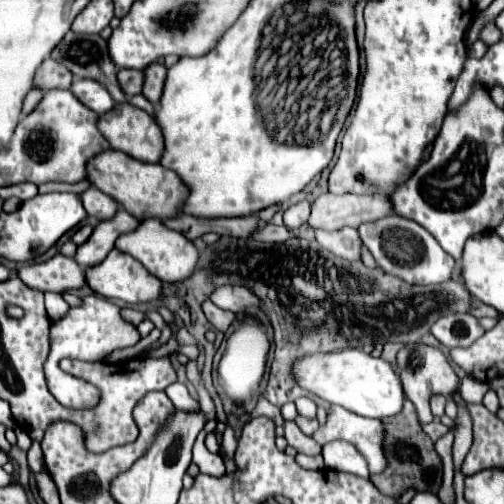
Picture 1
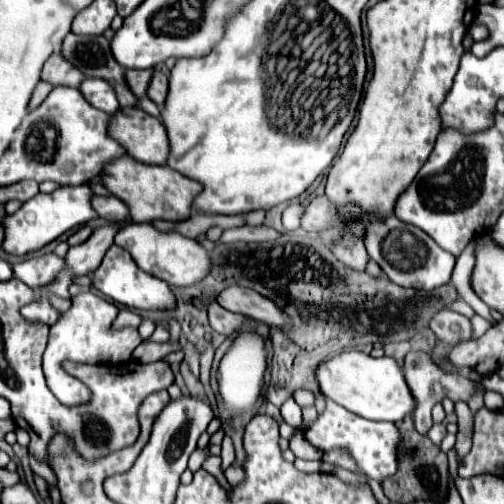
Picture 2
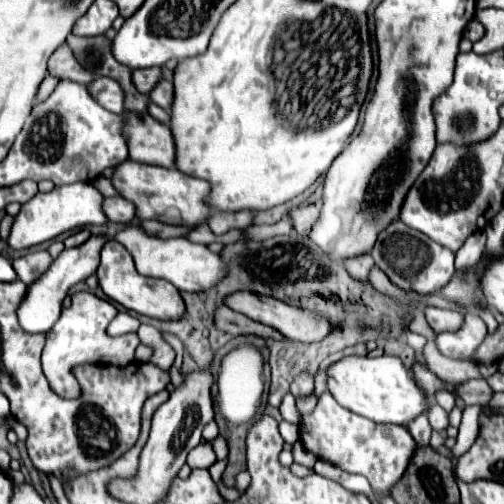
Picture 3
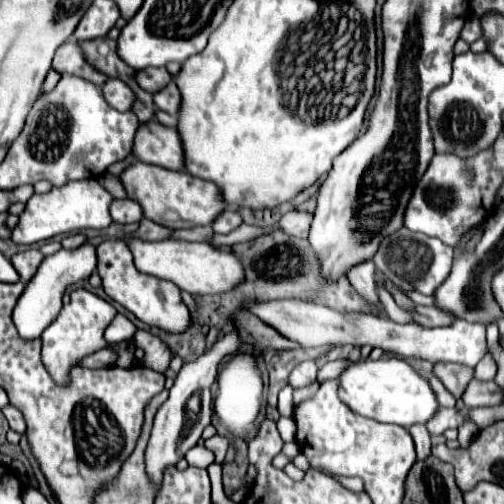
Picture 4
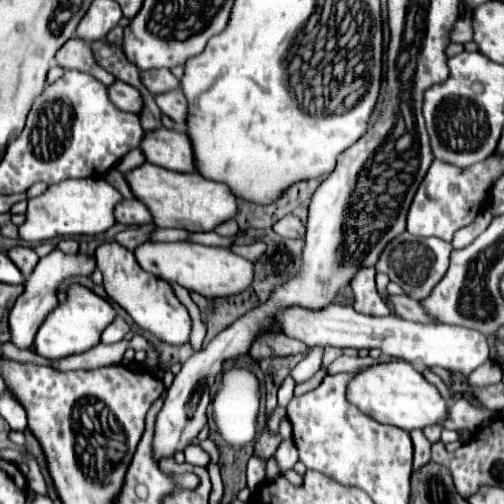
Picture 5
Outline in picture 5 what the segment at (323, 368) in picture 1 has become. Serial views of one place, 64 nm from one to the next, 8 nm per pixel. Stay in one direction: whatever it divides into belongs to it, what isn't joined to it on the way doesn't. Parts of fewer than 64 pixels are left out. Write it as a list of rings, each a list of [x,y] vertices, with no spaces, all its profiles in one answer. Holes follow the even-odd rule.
[[[392,358],[388,364],[380,362],[370,368],[364,368],[352,376],[348,382],[348,402],[354,404],[366,416],[382,422],[398,426],[406,432],[416,428],[426,428],[430,424],[438,424],[446,418],[448,404],[438,394],[438,390],[418,372],[410,362]]]

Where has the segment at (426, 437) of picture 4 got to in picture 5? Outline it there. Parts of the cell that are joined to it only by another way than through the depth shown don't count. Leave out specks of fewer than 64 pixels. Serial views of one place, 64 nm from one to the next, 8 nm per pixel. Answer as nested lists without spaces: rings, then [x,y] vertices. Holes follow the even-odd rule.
[[[416,430],[410,434],[414,442],[414,468],[420,468],[422,464],[430,462],[430,446],[428,438],[422,434],[422,430]]]

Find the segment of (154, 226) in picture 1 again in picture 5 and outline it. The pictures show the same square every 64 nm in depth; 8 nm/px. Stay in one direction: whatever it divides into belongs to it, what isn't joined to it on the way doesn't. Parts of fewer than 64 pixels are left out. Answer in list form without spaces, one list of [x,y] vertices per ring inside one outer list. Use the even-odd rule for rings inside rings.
[[[144,242],[134,250],[134,256],[142,270],[162,280],[176,282],[206,298],[238,294],[252,282],[252,262],[234,254],[230,248],[204,246],[196,242]]]

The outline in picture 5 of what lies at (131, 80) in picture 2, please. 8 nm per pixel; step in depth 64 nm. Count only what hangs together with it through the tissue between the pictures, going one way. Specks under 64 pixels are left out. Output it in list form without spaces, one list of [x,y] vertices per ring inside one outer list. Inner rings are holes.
[[[158,68],[152,72],[140,72],[140,80],[154,96],[162,94],[162,92],[170,92],[170,90],[180,86],[180,82],[172,76],[172,72],[168,68]]]

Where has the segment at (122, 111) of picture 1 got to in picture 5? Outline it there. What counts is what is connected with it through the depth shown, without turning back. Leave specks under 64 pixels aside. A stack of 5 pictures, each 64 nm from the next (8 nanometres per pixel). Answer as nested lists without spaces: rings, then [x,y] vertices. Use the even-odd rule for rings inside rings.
[[[158,128],[152,132],[144,132],[144,140],[138,148],[150,164],[174,172],[196,172],[194,154],[186,130]]]

